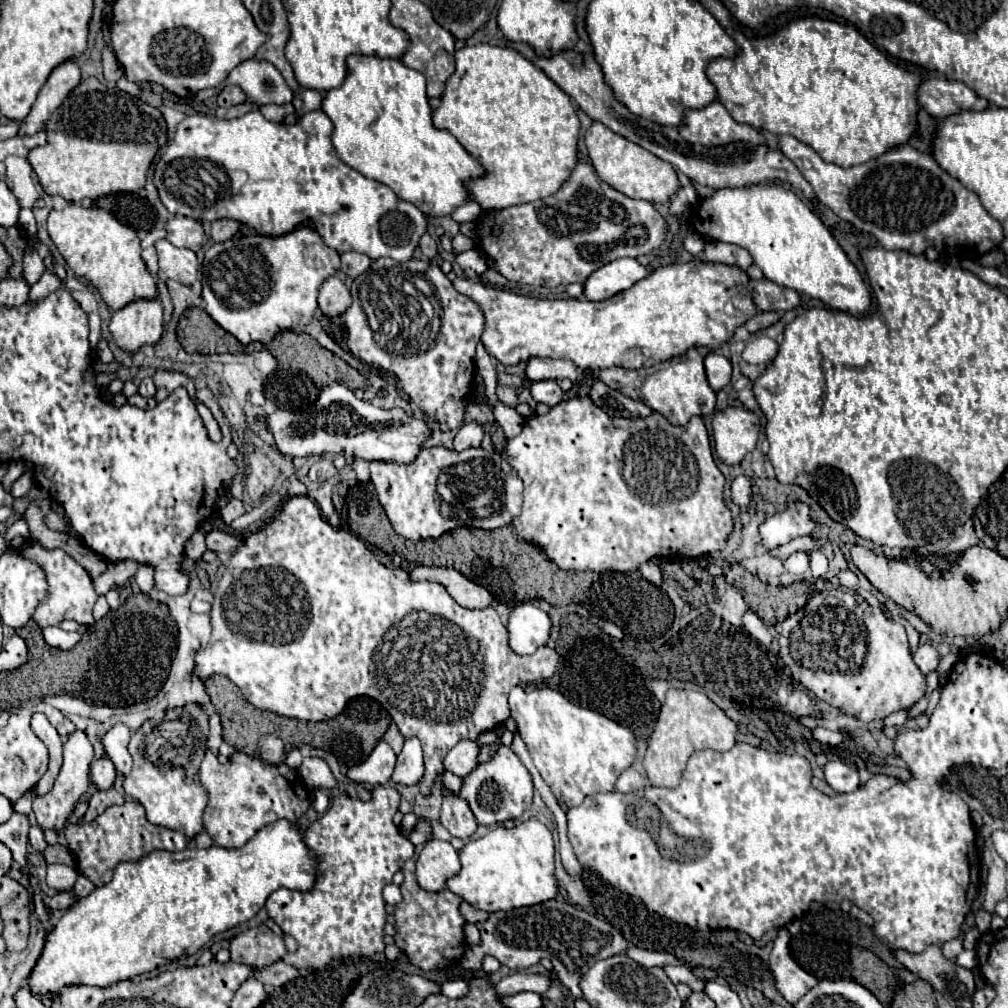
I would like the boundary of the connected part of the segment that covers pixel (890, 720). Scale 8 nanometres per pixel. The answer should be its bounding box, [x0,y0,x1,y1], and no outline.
[883,711,907,729]

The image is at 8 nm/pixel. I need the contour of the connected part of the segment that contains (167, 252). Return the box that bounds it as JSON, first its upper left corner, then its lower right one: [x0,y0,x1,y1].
[155,239,197,285]

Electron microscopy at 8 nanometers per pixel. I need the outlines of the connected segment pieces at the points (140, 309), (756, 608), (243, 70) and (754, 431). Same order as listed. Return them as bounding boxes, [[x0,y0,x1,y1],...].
[[109,299,163,353],[735,571,811,625],[215,59,293,119],[713,407,759,465]]

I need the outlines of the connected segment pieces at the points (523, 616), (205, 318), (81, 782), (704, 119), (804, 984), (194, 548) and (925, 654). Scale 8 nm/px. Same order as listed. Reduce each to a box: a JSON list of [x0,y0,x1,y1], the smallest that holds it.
[[509,601,551,655],[177,309,245,353],[33,729,95,831],[679,101,763,147],[769,929,819,1005],[185,531,207,561],[913,643,939,675]]

